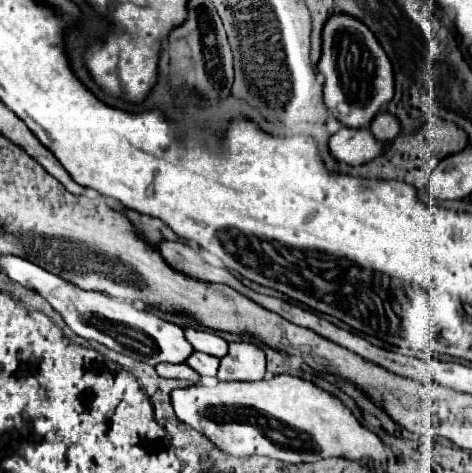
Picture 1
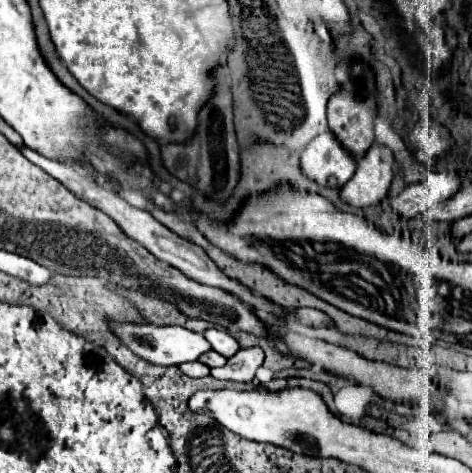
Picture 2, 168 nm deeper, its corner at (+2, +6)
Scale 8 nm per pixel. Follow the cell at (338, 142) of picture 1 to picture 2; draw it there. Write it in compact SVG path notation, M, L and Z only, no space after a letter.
M328 131L306 145L300 155L300 169L322 187L334 187L336 179L336 187L340 189L354 175L356 159Z

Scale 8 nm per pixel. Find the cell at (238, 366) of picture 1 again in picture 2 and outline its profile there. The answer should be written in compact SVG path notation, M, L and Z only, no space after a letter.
M260 347L240 349L234 357L228 359L224 367L212 369L210 375L216 379L228 379L228 381L252 381L262 361L264 361L264 353Z

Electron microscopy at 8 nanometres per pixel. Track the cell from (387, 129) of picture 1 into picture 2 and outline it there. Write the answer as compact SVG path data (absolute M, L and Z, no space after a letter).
M372 145L364 159L356 163L354 177L340 189L340 199L352 207L364 209L378 205L392 183L392 153L384 145Z

